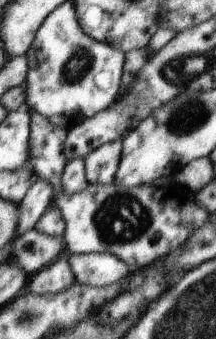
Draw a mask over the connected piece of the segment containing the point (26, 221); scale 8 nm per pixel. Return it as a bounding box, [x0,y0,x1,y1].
[16,179,52,236]

